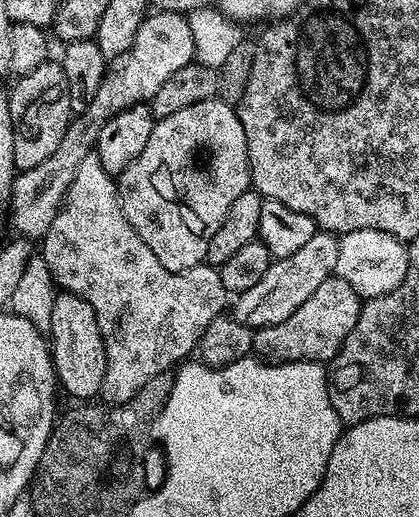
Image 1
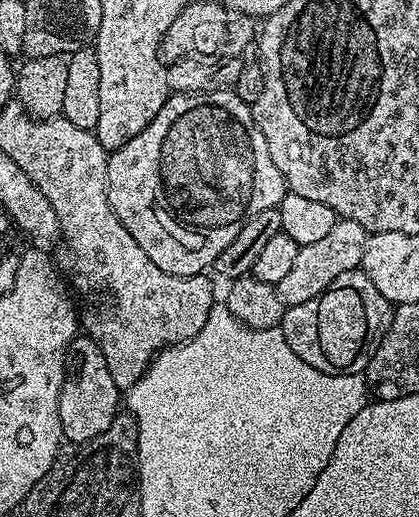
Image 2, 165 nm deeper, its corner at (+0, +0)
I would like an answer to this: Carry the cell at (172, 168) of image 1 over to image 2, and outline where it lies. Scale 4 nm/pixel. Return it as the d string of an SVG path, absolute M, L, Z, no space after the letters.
M232 90L226 92L178 92L169 95L162 110L158 110L154 122L150 122L150 126L146 126L146 130L142 130L142 134L130 138L130 142L126 142L126 146L115 149L109 155L106 182L108 183L108 201L118 222L122 222L122 226L126 226L126 230L130 230L130 238L134 238L134 242L138 242L138 246L142 246L146 258L150 258L150 262L154 262L154 266L158 266L158 270L166 270L166 274L175 276L199 276L207 273L215 265L218 254L222 254L222 250L226 250L226 246L230 246L230 242L234 242L234 238L238 238L238 230L242 230L245 222L254 218L254 214L262 214L262 210L276 208L286 191L282 174L278 170L278 166L274 166L274 158L270 158L266 138L262 138L262 130L258 130L251 107L246 102L242 102L242 98L238 98L235 91Z

